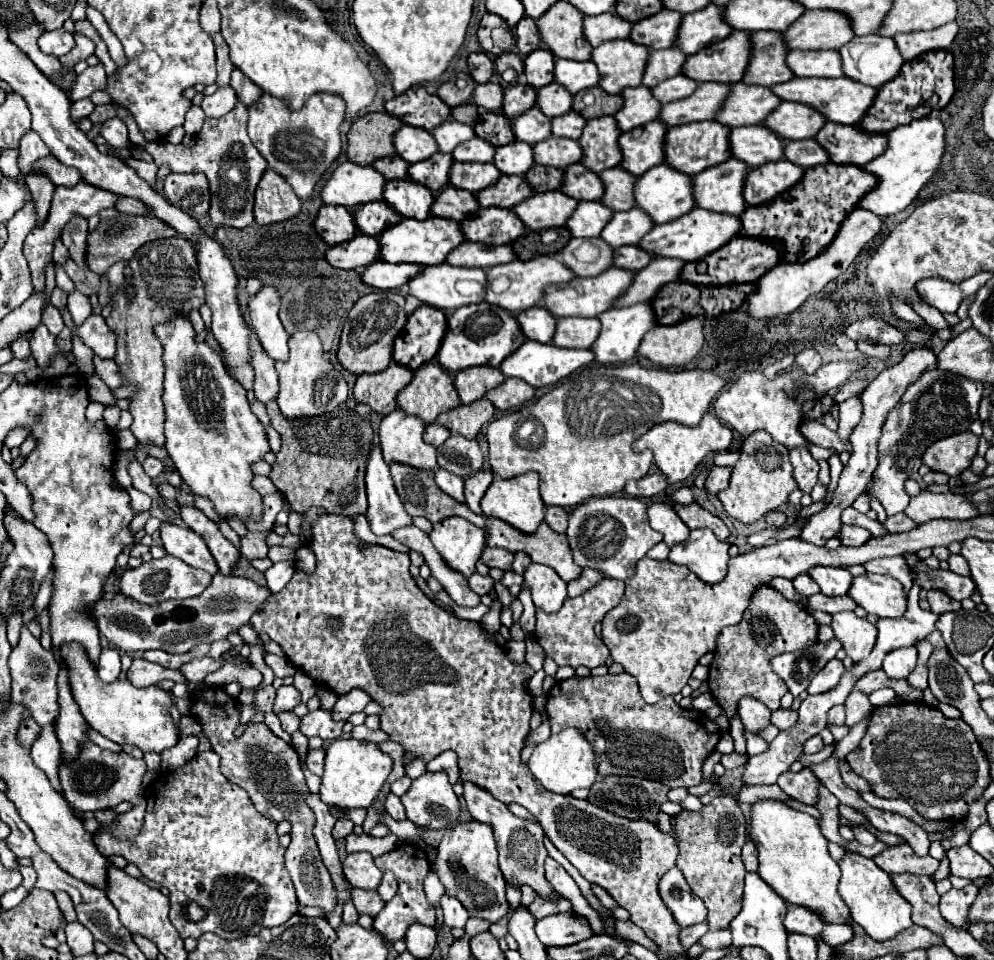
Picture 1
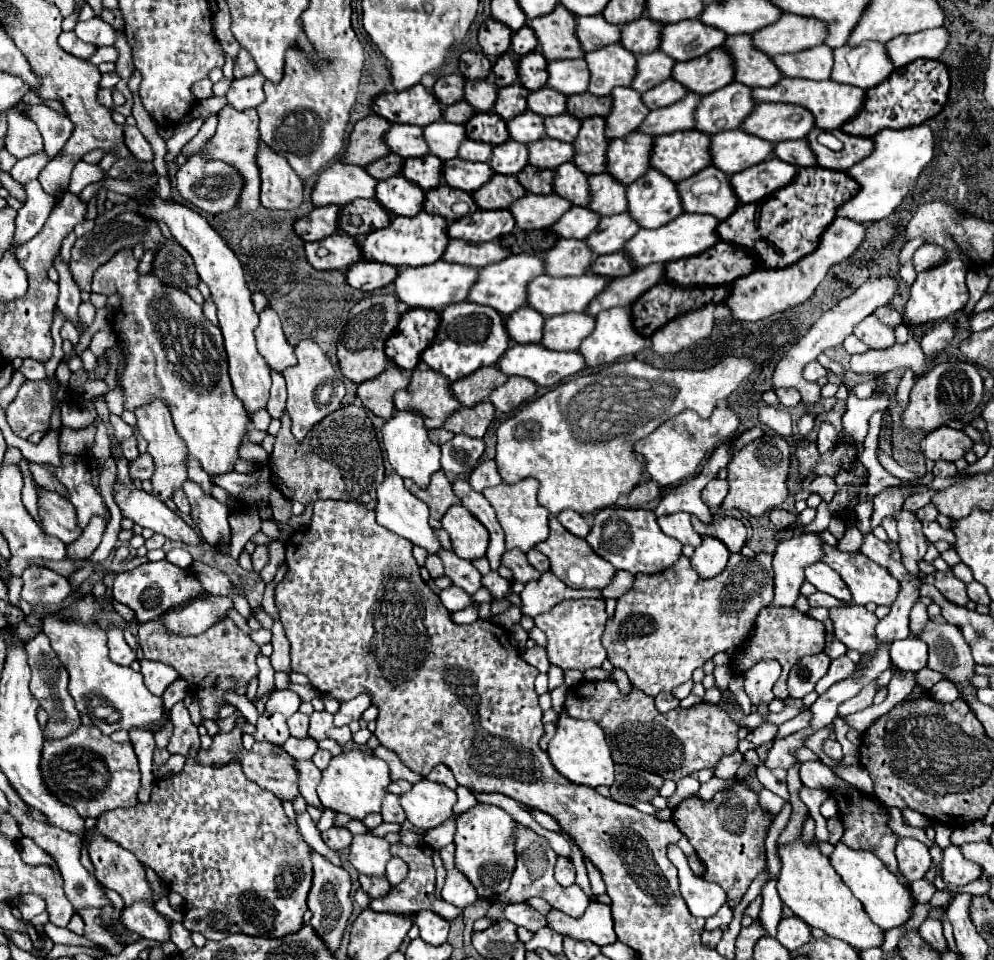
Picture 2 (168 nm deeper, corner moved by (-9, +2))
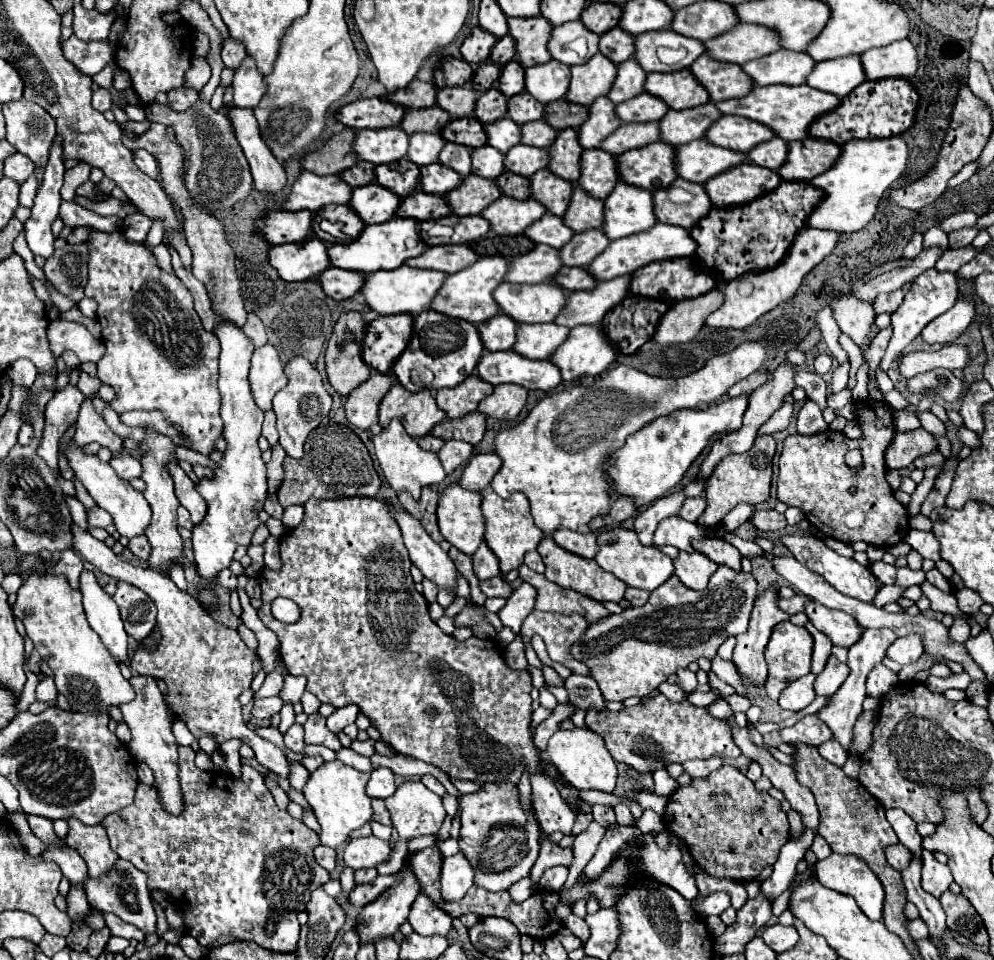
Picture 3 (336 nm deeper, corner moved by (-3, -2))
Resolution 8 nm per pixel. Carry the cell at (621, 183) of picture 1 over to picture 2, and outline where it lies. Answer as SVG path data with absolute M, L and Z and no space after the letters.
M599 173L589 177L591 187L591 203L589 209L601 215L617 215L627 211L627 197L625 185L613 179L609 173Z

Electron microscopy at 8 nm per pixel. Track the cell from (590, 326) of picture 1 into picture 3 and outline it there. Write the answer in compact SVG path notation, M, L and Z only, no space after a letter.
M555 323L519 325L513 351L527 359L547 359L567 337L569 329Z

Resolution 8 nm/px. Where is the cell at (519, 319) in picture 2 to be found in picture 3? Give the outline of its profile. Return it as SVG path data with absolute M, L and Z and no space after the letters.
M495 315L477 325L481 331L481 341L487 351L507 351L515 343L515 329L517 323L511 317Z

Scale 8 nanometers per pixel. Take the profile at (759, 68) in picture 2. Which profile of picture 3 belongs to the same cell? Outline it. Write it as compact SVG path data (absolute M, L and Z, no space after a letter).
M705 53L689 67L689 71L699 81L699 85L705 87L711 101L743 97L751 89L751 79L739 65L711 61L711 57Z

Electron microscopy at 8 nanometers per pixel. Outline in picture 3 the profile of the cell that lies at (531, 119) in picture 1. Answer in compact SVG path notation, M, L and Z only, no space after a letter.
M509 117L487 123L483 129L487 135L487 145L495 147L501 153L507 153L513 145L519 143L519 127Z

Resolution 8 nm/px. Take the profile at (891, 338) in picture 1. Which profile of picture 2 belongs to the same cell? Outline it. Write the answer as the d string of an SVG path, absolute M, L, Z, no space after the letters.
M883 305L881 309L877 309L873 315L875 315L883 325L887 325L889 329L895 329L895 327L903 325L903 317L901 317L901 313L895 311L895 309L891 309L891 307L887 307L887 305Z

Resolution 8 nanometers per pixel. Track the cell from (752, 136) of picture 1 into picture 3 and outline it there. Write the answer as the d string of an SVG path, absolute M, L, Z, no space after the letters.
M703 139L675 147L675 171L681 179L693 183L705 183L707 179L743 163L745 159L747 155L719 149Z

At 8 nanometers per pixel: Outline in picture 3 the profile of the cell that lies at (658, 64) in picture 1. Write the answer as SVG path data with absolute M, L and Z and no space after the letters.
M627 59L621 65L617 65L617 77L611 85L611 91L607 93L607 97L613 103L623 103L627 99L637 97L639 93L643 93L643 81L645 81L645 73L639 69L639 65L635 65L635 59Z

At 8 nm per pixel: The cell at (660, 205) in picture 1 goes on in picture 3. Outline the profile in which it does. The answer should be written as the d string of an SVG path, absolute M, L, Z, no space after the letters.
M617 183L609 197L603 201L603 233L609 239L621 239L639 231L651 229L655 213L651 209L651 193Z

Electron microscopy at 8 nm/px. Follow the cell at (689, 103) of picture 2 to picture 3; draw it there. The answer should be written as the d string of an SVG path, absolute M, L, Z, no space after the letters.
M627 123L627 125L619 125L609 137L605 137L599 143L599 149L611 153L611 155L621 155L629 149L639 149L645 147L649 143L659 141L659 133L655 129L655 123Z

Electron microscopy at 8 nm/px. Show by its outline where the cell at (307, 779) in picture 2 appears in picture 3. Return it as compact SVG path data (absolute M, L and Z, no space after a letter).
M73 525L73 549L105 575L139 587L157 603L157 629L161 631L161 643L153 653L137 649L131 659L131 669L141 675L153 675L165 681L165 701L169 709L177 715L177 719L185 721L185 725L197 739L213 737L217 745L221 745L235 737L247 743L255 751L255 759L263 767L281 777L289 777L289 763L283 751L275 743L259 737L253 729L249 729L241 715L239 695L241 691L251 689L253 661L257 653L247 649L239 633L219 625L195 597L179 591L169 577L151 573L151 569L147 567L135 567L119 559L103 541L95 539L89 531L83 531L77 525Z

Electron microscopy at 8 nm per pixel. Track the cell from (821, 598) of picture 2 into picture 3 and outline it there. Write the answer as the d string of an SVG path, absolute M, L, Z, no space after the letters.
M795 595L795 597L791 597L791 599L779 599L777 605L779 605L781 611L785 611L785 613L789 613L789 615L795 615L795 613L803 611L805 601L809 601L805 595Z

